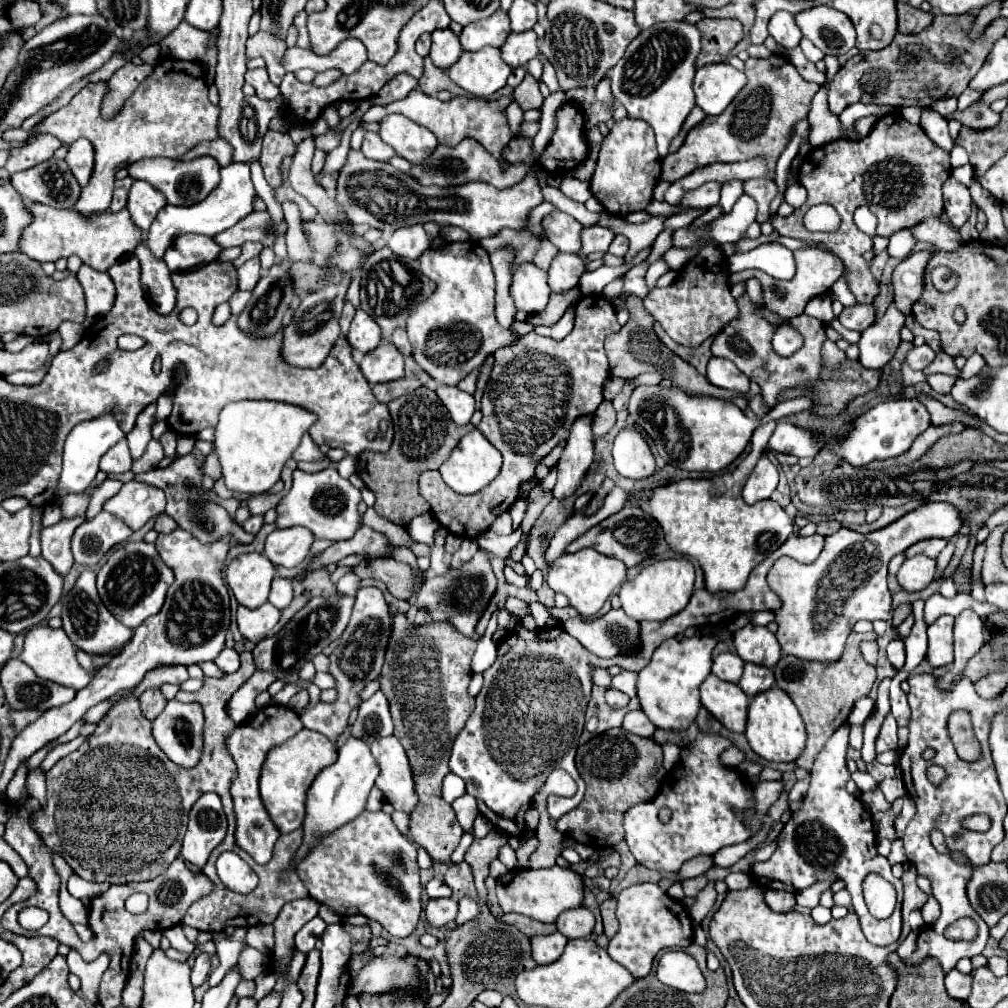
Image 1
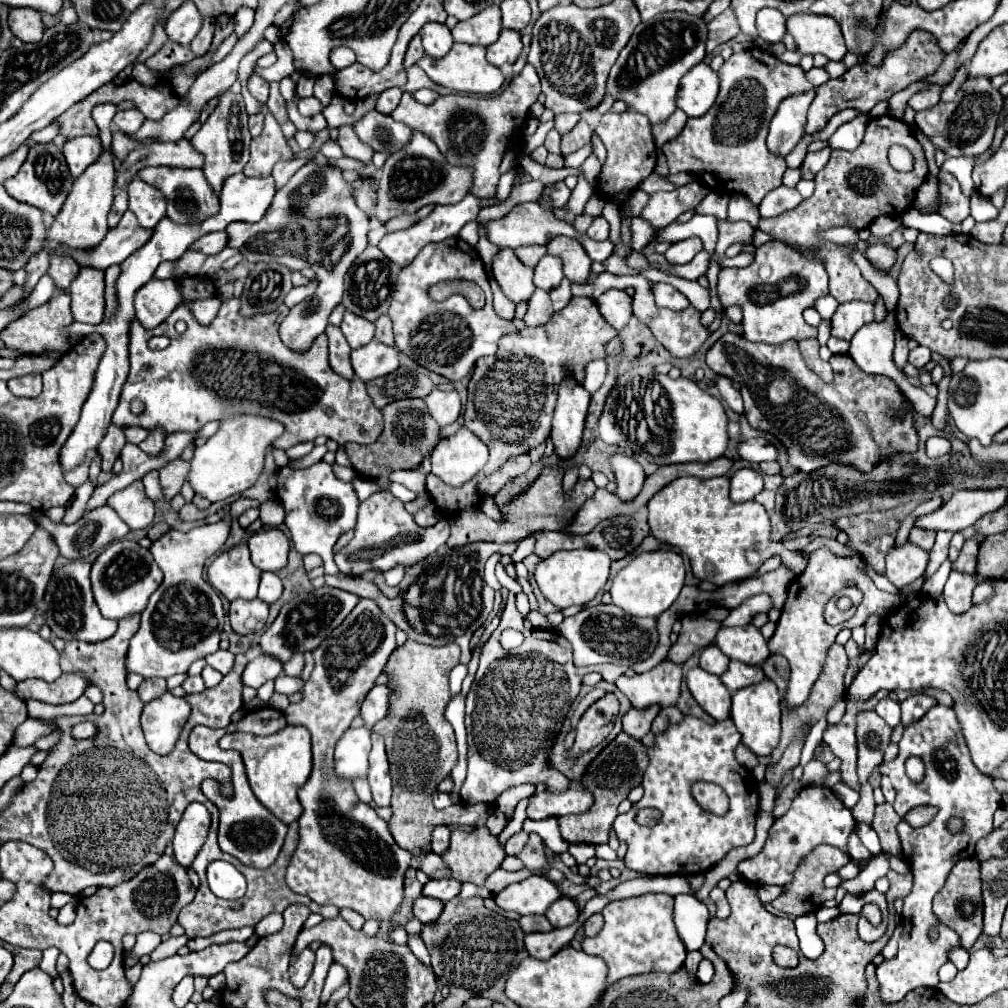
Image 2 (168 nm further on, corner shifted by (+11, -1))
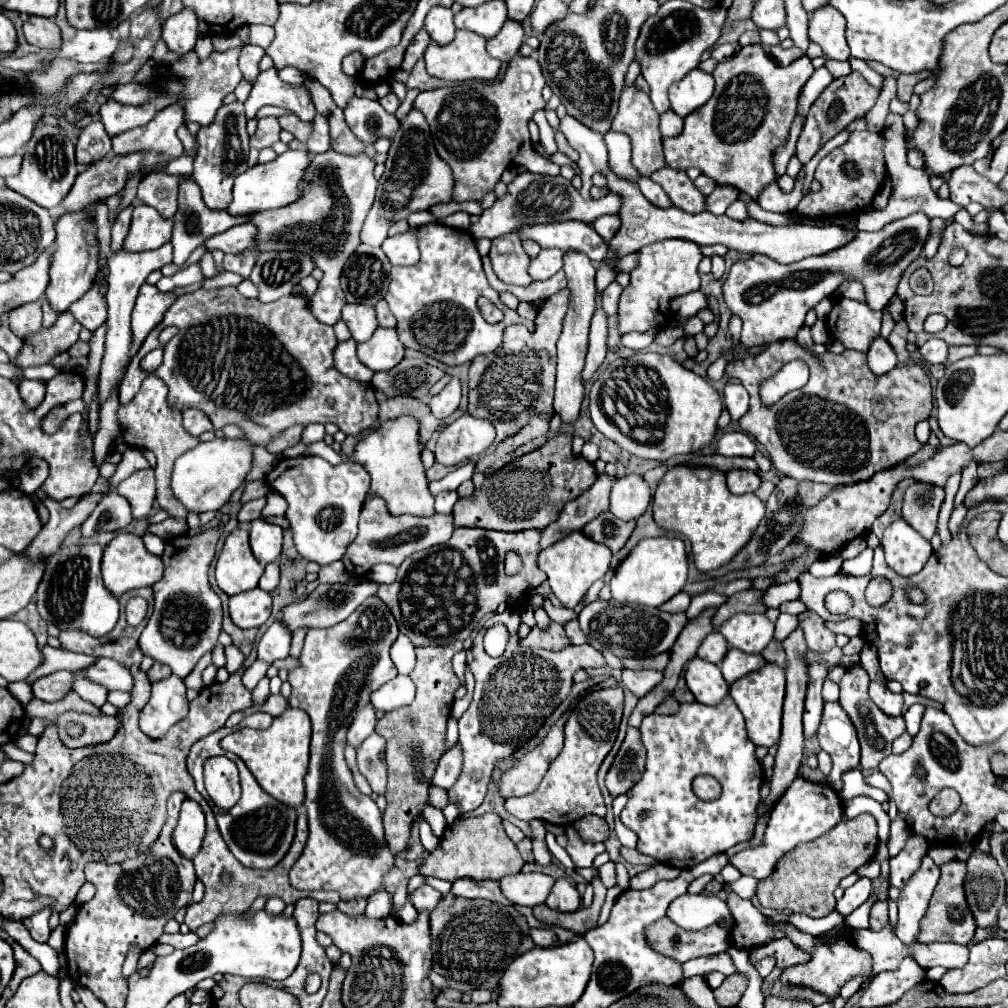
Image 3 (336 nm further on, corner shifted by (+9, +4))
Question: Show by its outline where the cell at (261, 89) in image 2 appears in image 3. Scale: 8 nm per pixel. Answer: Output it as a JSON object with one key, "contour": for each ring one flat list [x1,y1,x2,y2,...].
{"contour":[[274,68,258,74,254,88,248,100,244,102,246,118,254,118,256,110,260,110,266,104,290,110,304,122,312,122,316,114,314,104,310,100,310,92,304,86,292,86,282,82]]}

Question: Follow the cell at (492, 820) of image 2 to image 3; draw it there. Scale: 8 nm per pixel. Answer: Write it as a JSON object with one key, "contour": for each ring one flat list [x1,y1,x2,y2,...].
{"contour":[[620,686,592,690,586,696,582,696,564,724,564,750,550,764,540,786,532,794,506,800,504,802,506,810,512,816,526,822,538,818,548,824,564,824,564,828,566,824,572,824,588,814,604,818,606,806,596,782,596,774,602,760,614,746,618,726,622,720,622,710,624,710,624,692]]}

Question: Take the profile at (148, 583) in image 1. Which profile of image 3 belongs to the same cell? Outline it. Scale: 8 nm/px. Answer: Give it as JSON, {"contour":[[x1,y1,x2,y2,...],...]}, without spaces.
{"contour":[[120,532,106,548,104,548,104,558,102,558,102,576,104,576,104,584,106,588,114,594,114,596,122,596,124,592,132,590,132,588,146,588,156,584,162,578,164,572,164,564,158,556,150,554,142,542,140,536,136,534,128,534,128,532]]}

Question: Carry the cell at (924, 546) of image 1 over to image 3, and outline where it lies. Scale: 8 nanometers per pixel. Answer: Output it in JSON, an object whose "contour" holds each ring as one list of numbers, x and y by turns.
{"contour":[[914,482,906,488,902,518,910,526,914,526,920,536,930,540,936,534,936,522,942,502,944,488,926,482]]}

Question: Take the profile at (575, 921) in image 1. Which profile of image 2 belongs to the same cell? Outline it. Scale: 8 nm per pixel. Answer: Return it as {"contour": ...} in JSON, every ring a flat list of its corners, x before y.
{"contour":[[560,897,558,901,554,901,554,905,550,905,546,917,552,923,552,927,568,927,578,921,578,907,572,899]]}

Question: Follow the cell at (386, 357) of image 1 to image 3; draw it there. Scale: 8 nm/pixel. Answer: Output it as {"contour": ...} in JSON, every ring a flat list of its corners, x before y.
{"contour":[[376,328,370,340,358,344,358,358,370,370,392,370,404,358,404,346,394,328]]}

